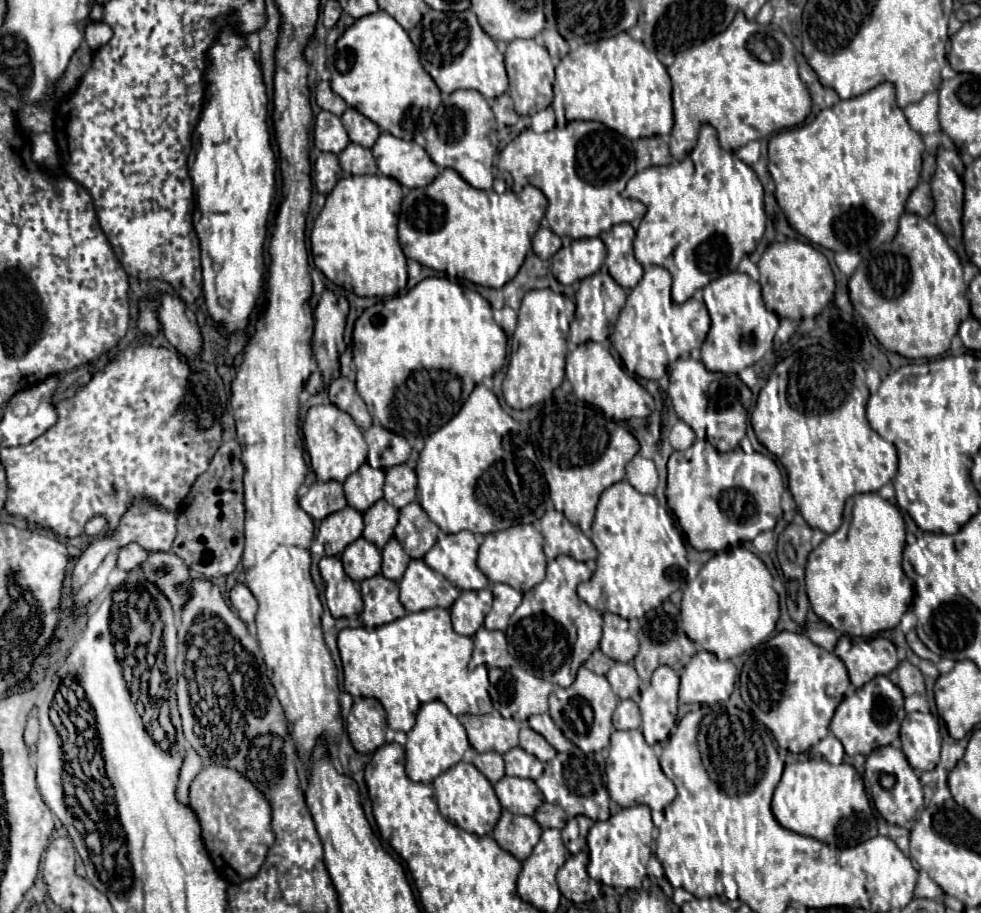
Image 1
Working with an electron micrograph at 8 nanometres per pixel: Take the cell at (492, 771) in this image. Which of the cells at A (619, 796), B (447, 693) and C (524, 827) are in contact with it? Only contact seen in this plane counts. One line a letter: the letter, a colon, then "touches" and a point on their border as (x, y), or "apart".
A: apart
B: apart
C: apart

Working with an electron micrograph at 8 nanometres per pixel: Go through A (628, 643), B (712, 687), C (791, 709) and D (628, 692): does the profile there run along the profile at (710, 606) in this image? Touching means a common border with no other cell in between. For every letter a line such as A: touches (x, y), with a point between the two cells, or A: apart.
A: apart
B: touches (715, 655)
C: touches (759, 644)
D: apart

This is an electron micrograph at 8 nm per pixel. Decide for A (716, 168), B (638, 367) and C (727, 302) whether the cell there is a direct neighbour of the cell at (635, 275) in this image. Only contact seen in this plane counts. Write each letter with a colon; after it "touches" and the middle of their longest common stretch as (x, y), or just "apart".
A: touches (633, 249)
B: touches (639, 280)
C: apart

